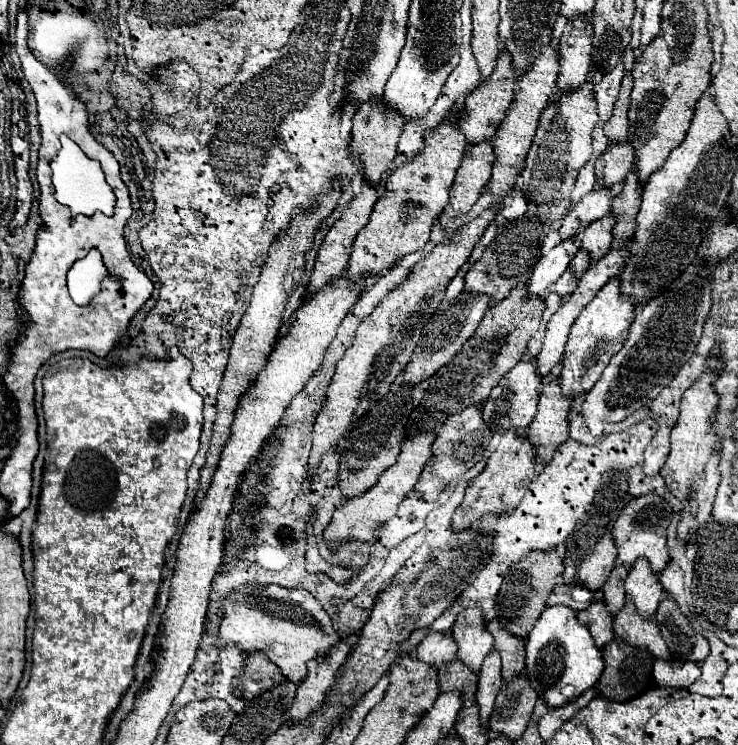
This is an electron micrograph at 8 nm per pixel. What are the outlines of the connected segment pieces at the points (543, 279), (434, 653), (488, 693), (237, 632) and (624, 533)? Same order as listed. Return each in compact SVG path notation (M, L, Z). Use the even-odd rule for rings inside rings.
M568 239L558 243L548 255L544 255L538 265L532 271L532 277L528 281L528 295L530 297L546 297L550 285L554 285L560 275L566 271L574 255L578 253L576 239Z
M428 633L424 641L416 647L416 659L422 663L440 667L456 659L456 645L452 635L442 635L442 633Z
M492 651L480 669L480 681L478 681L478 691L476 691L476 703L480 707L482 727L488 725L488 717L492 713L492 705L494 705L494 699L496 699L500 687L502 687L500 657L496 651Z
M278 585L268 587L242 587L234 595L222 599L224 619L218 631L216 645L236 643L244 651L264 651L288 677L300 685L306 675L306 663L312 659L326 659L332 647L340 643L340 633L334 629L330 615L322 609L320 601L306 589L284 589Z
M642 495L638 499L632 499L622 513L618 515L614 527L612 527L612 537L618 549L618 559L626 565L632 567L634 561L640 557L650 563L650 569L654 573L660 573L668 565L668 549L666 549L666 527L668 519L672 519L672 505L660 499L658 495Z

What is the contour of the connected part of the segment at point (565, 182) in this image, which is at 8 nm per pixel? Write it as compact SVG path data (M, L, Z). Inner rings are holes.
M590 83L568 95L550 97L550 105L546 105L540 115L538 131L526 157L526 169L522 171L522 193L528 201L526 215L550 221L558 221L566 215L570 209L570 193L574 189L576 175L592 157L592 129L596 121L598 113Z

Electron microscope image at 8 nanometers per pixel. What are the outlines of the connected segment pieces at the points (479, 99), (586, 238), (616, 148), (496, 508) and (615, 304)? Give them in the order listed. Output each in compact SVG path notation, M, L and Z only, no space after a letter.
M500 51L498 55L498 61L496 61L496 67L492 71L492 75L480 83L478 89L474 89L464 105L462 105L462 115L458 117L456 121L456 127L462 131L462 135L466 137L466 141L470 145L474 143L484 143L484 141L490 141L502 121L502 117L506 115L506 109L510 107L512 103L512 91L514 91L514 83L516 83L516 77L514 73L510 71L510 55L506 51Z
M606 215L598 221L594 221L586 231L580 235L580 249L590 255L590 263L596 263L610 251L612 243L612 225L614 225L614 215Z
M630 143L610 145L594 165L598 187L604 189L616 189L620 183L624 183L626 175L630 173L634 163L634 149L630 149Z
M506 431L500 437L500 445L496 451L488 457L486 469L474 479L474 483L466 489L462 505L456 509L452 517L452 531L460 533L472 523L476 523L480 517L486 515L502 515L502 513L512 513L520 499L524 497L526 487L536 479L536 467L534 467L534 449L526 441L526 435L516 435L514 431Z
M608 281L600 293L584 307L584 311L574 321L566 351L562 355L562 371L560 371L560 389L566 397L576 397L592 389L592 385L602 375L604 367L608 365L610 357L620 351L622 343L626 341L626 331L634 321L634 303L628 297L620 295L620 281Z

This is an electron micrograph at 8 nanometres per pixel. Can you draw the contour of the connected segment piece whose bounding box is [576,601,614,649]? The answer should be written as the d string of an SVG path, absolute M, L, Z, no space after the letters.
M594 601L588 609L580 611L576 615L576 619L586 629L590 629L598 649L604 649L614 639L614 633L612 633L612 615L606 611L604 601Z

